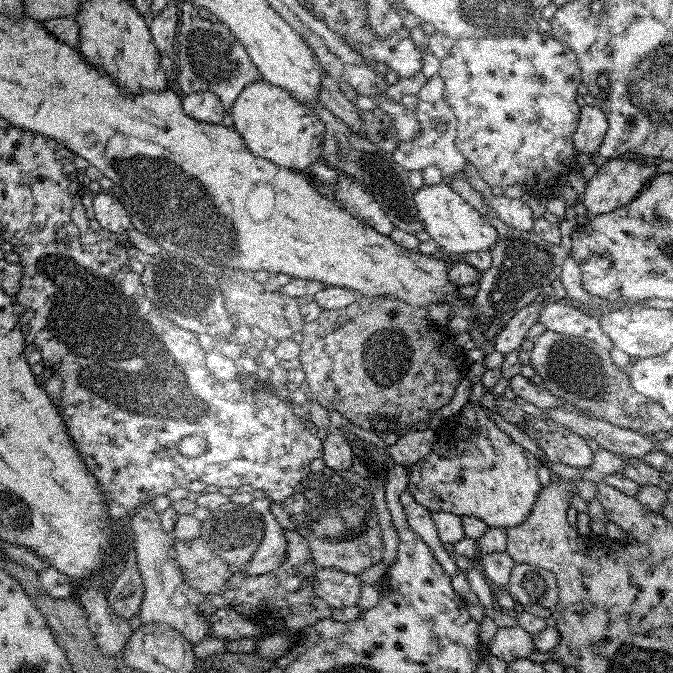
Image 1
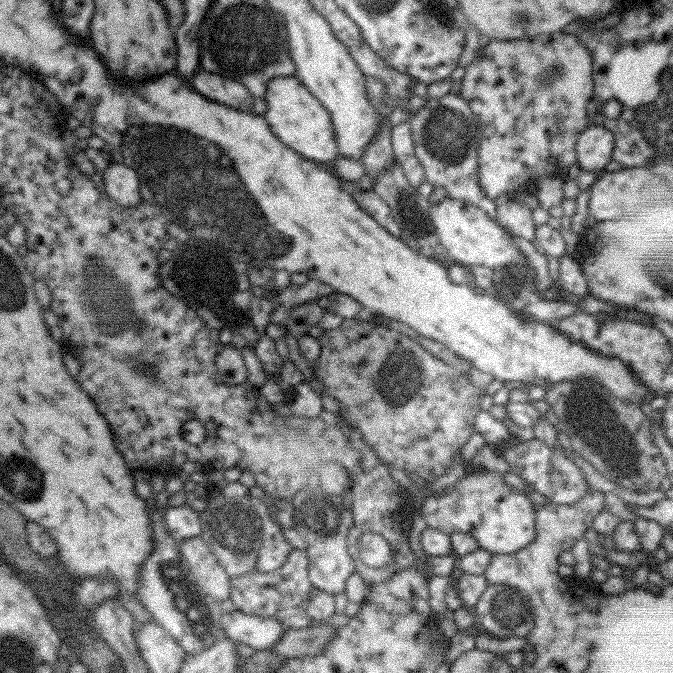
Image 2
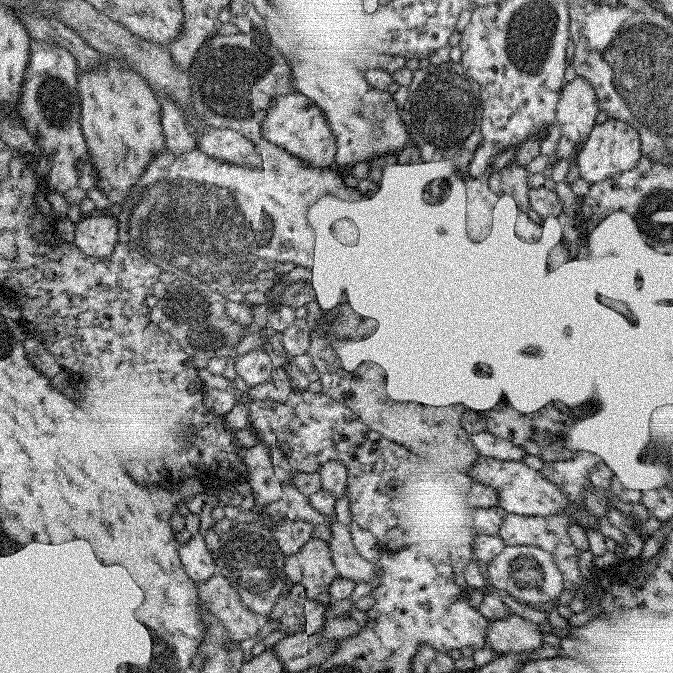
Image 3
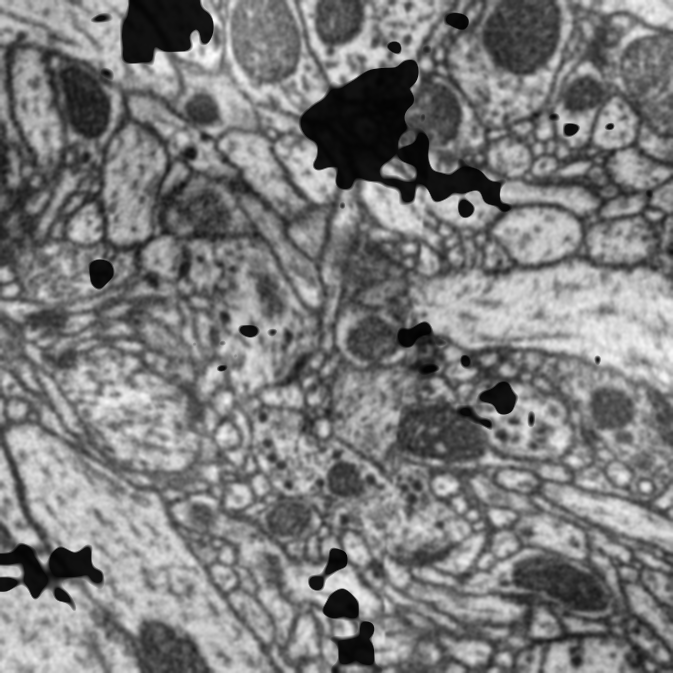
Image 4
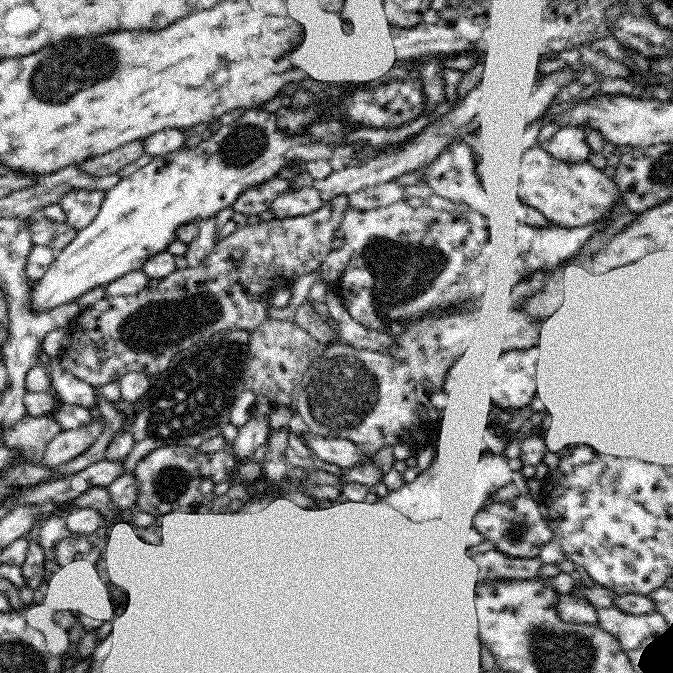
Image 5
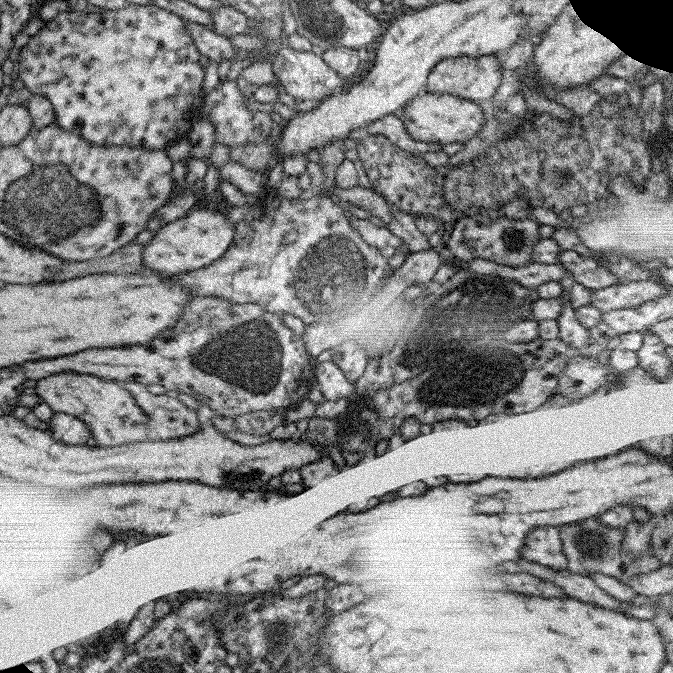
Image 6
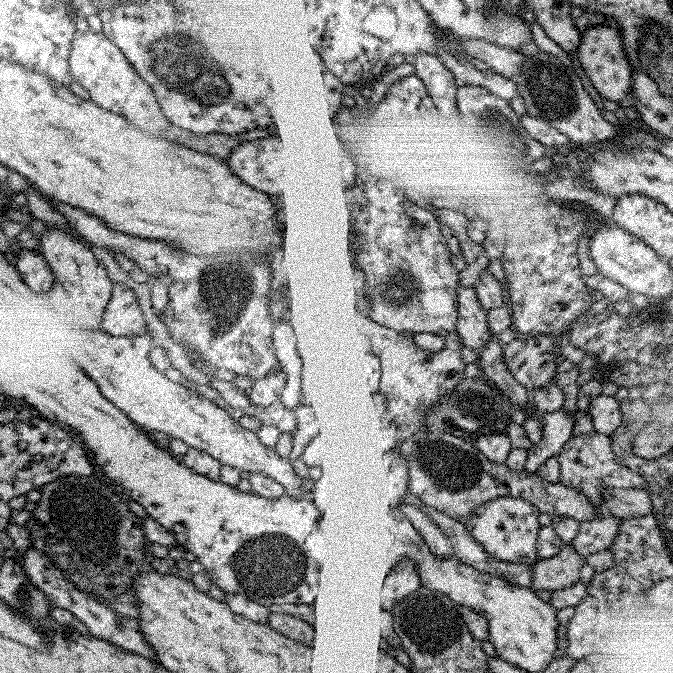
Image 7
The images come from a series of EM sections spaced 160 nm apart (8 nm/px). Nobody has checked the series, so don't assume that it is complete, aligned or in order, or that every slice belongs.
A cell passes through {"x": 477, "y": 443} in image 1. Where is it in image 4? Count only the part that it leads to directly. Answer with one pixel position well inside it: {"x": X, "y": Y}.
{"x": 615, "y": 515}

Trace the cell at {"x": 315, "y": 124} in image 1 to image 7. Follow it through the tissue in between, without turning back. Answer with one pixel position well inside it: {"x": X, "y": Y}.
{"x": 273, "y": 165}

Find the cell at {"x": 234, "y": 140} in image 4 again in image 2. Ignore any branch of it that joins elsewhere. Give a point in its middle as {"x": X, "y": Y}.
{"x": 225, "y": 91}

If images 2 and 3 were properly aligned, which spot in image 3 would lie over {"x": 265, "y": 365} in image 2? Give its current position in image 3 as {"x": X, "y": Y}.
{"x": 252, "y": 389}

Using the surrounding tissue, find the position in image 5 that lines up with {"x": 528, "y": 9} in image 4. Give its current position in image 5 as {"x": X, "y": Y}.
{"x": 576, "y": 663}

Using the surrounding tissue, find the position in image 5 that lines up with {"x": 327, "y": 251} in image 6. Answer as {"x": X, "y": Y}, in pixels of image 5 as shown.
{"x": 353, "y": 417}

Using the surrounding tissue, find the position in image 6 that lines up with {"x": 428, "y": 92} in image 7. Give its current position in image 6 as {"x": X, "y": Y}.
{"x": 247, "y": 85}

